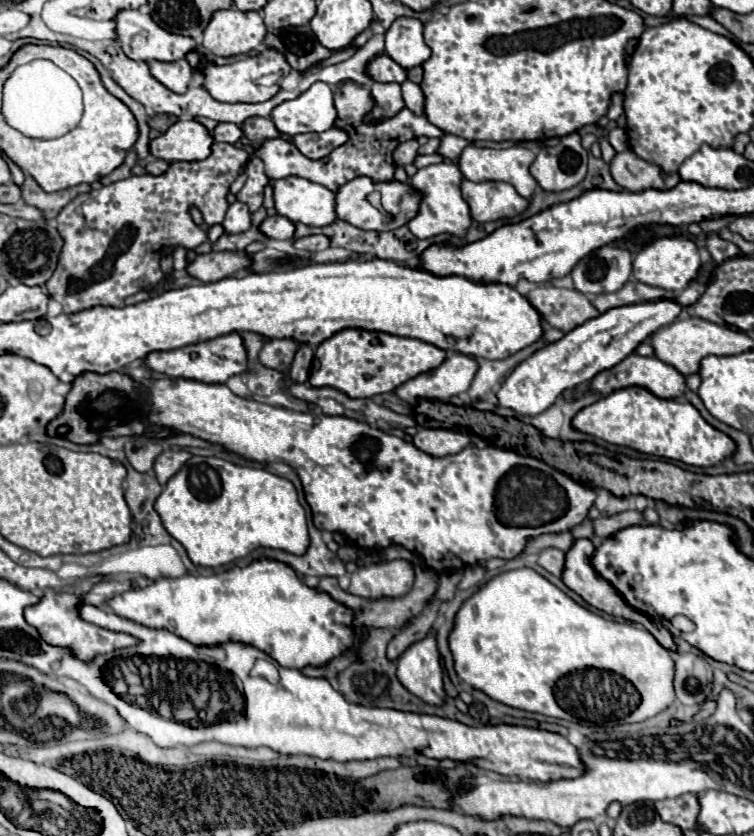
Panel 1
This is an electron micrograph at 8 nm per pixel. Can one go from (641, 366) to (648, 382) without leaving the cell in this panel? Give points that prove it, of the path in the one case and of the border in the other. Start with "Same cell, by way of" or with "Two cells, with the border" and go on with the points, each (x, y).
Same cell, by way of (637, 376)

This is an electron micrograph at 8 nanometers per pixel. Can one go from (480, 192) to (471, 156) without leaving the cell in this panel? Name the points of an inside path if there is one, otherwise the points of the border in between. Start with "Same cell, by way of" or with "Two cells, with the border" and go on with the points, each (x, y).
Two cells, with the border (463, 178), (475, 181), (476, 183), (482, 181), (503, 181), (513, 185), (518, 195), (529, 199)

